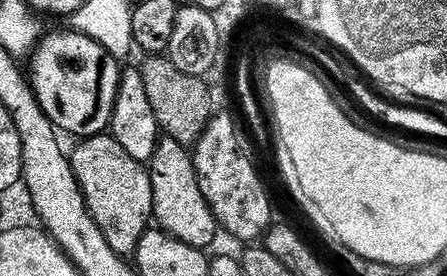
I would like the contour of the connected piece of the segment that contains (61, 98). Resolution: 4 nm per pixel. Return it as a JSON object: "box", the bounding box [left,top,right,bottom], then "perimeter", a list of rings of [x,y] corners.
{"box":[27,28,122,139],"perimeter":[[[72,28],[46,33],[32,55],[33,71],[27,79],[39,100],[39,108],[53,121],[58,131],[77,134],[78,139],[102,133],[111,120],[122,67],[101,42]]]}

